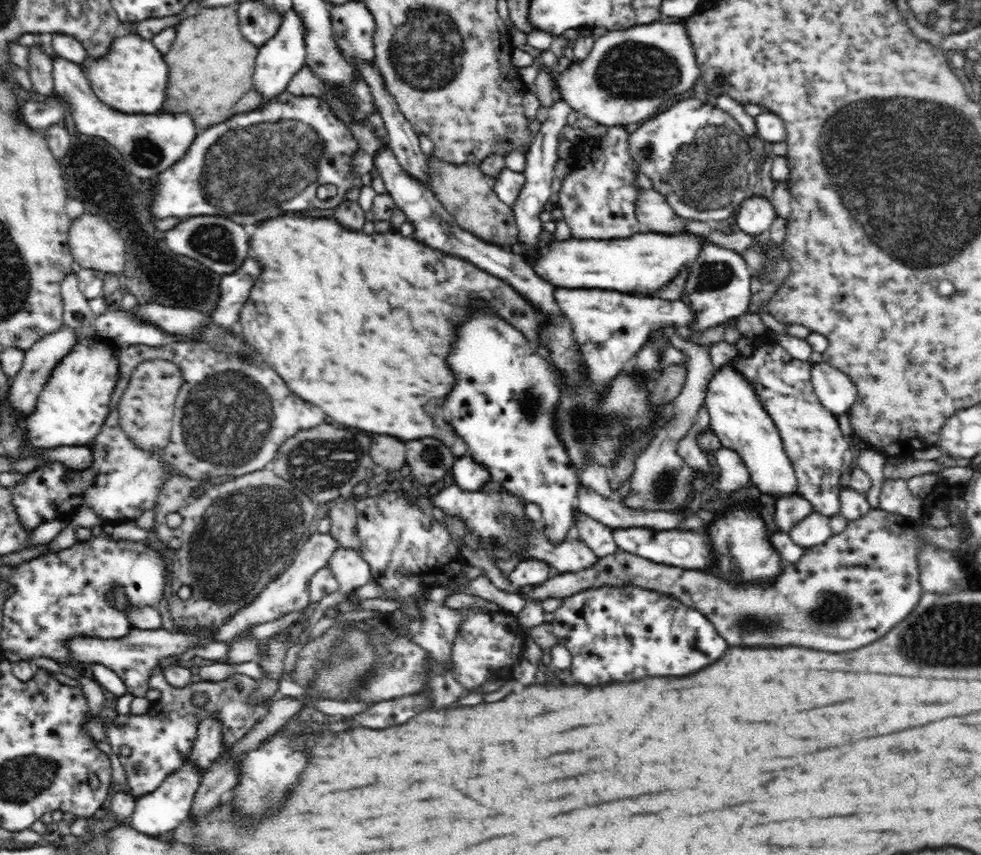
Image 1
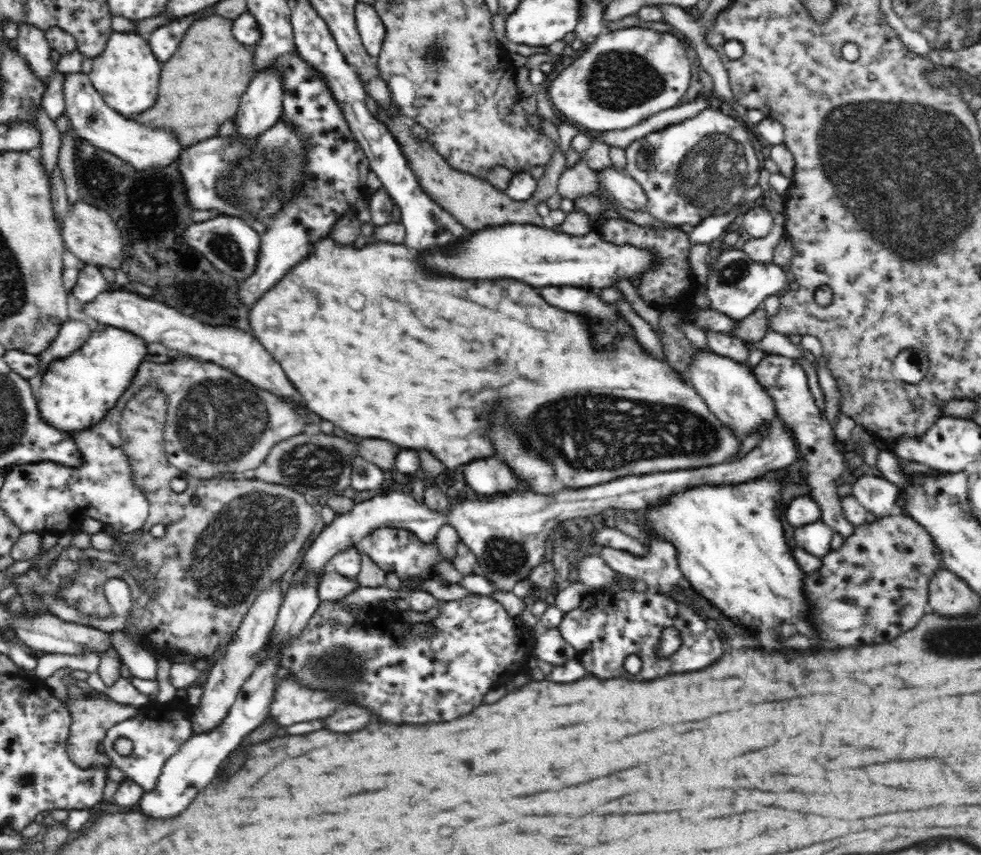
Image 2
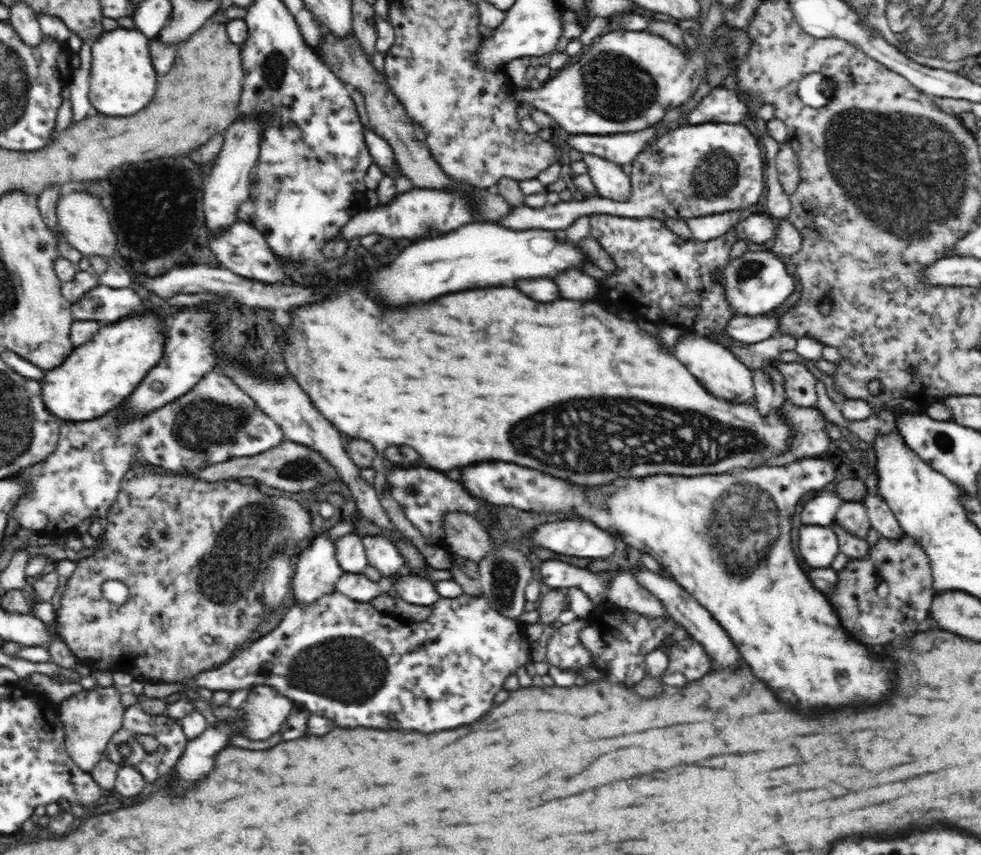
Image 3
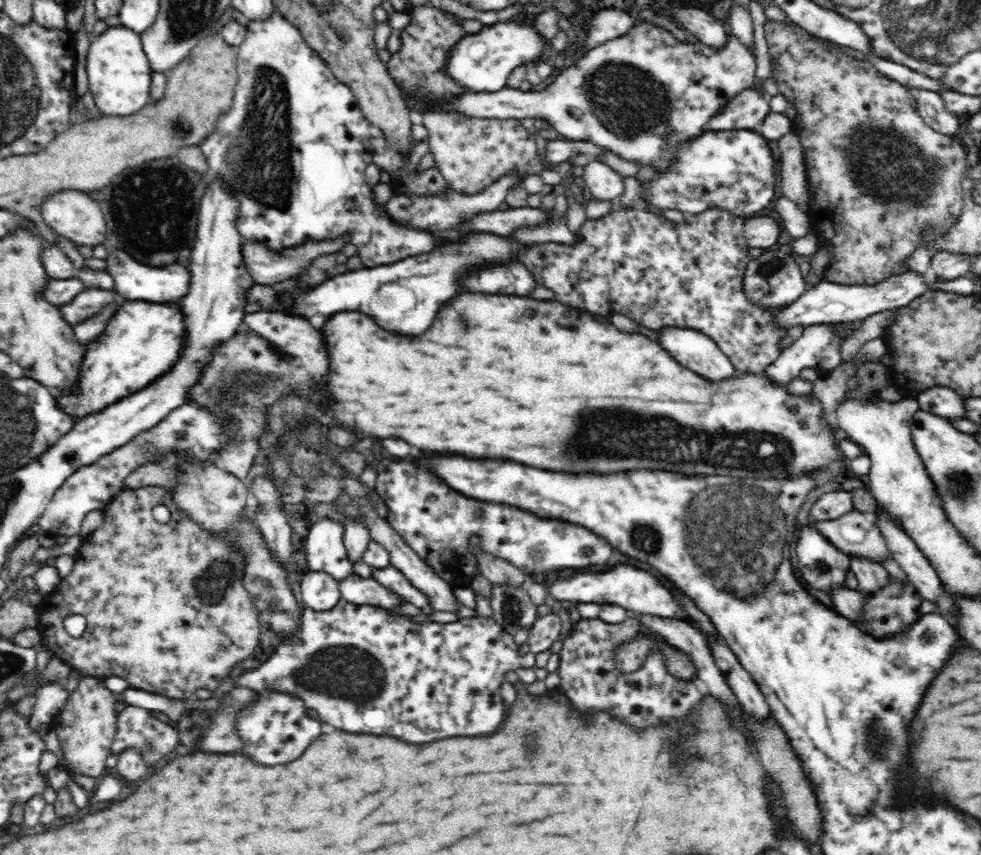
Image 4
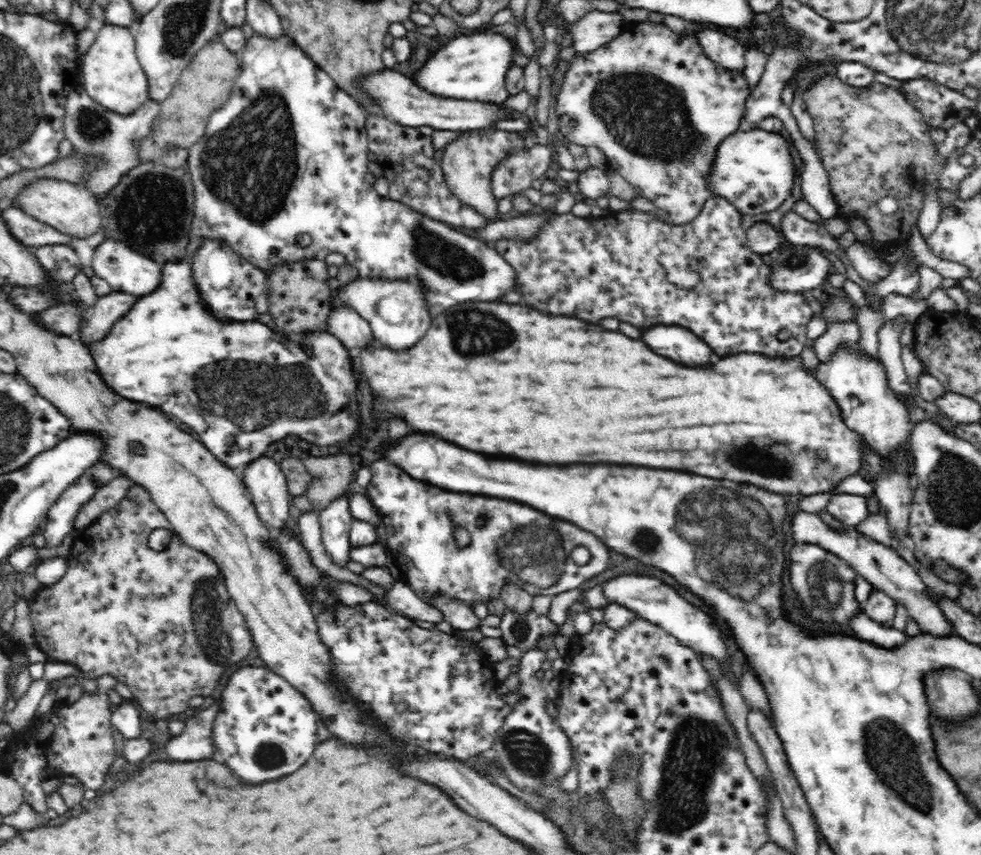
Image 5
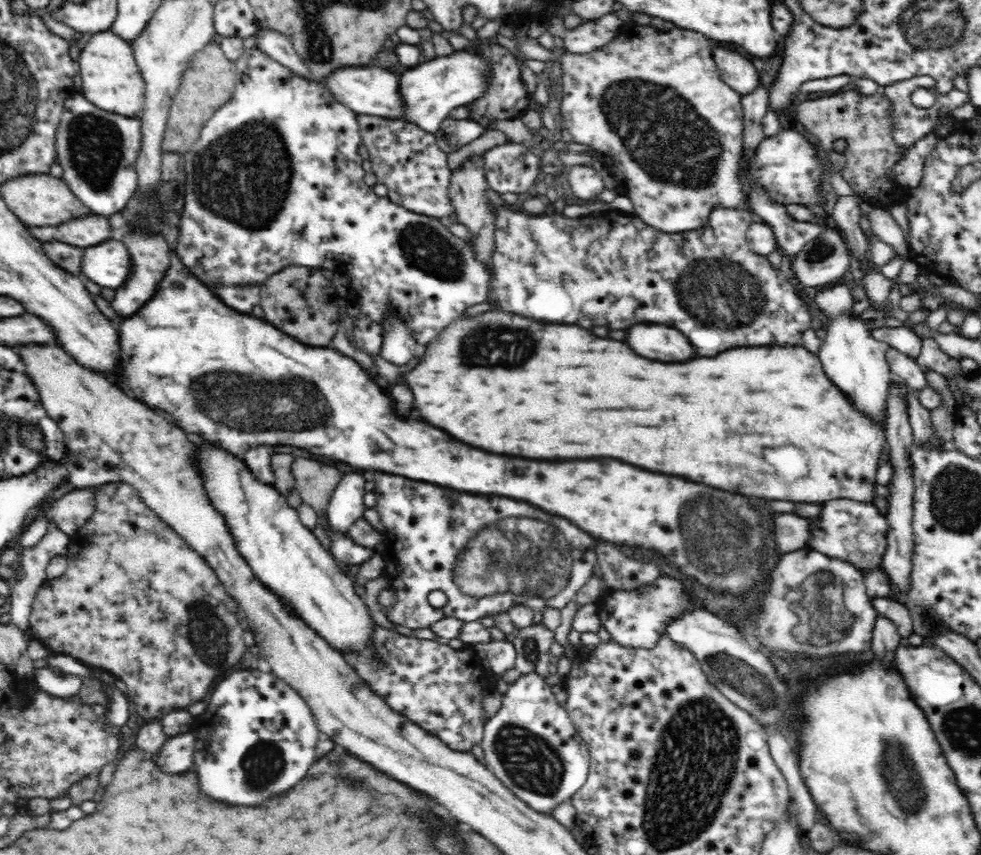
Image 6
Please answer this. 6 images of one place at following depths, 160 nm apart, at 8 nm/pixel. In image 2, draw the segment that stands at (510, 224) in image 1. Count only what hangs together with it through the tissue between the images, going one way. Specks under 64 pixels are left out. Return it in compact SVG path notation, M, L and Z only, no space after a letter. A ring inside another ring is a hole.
M399 117L380 118L388 130L395 135L401 145L401 151L408 161L409 167L418 179L422 190L444 210L447 210L460 224L463 224L469 231L478 232L486 228L502 226L505 224L521 225L531 224L544 227L549 224L547 219L538 215L536 205L548 200L557 192L558 180L566 167L565 153L558 147L558 129L547 126L540 130L548 138L556 142L556 150L550 158L550 162L544 166L544 174L537 180L537 189L527 201L514 201L506 196L506 193L497 189L487 179L480 179L476 175L468 174L466 171L454 170L446 162L446 159L438 154L438 151L427 140L421 141L412 131L412 127L403 124Z

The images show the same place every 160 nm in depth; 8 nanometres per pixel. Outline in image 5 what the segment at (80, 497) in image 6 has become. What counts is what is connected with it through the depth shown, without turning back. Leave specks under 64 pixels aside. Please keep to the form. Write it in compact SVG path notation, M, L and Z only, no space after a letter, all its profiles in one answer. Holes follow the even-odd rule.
M127 476L113 478L108 485L100 488L92 501L88 502L78 516L74 519L73 529L79 530L90 526L97 518L100 518L109 508L118 504L128 492L128 488L134 485L133 480Z

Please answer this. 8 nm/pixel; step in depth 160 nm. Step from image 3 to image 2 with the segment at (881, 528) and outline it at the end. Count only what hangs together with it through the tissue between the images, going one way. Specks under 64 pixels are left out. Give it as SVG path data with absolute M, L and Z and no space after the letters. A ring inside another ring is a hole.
M862 475L852 484L852 494L876 517L903 514L902 508L896 505L899 492L895 484L875 475Z

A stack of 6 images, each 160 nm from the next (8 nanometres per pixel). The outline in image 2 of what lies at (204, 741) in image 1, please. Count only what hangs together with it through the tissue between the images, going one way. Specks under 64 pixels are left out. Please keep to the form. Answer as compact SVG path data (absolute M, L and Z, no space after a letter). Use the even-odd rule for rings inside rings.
M275 581L274 584L257 596L257 600L254 601L254 604L244 615L238 630L232 636L232 640L223 648L224 656L213 663L205 679L201 681L203 692L200 704L194 712L189 714L192 734L202 734L215 729L226 718L230 707L238 698L242 685L256 670L255 658L257 657L257 652L269 640L270 632L274 628L274 622L276 622L276 616L280 606L282 606L283 598L284 594L282 594L280 583Z

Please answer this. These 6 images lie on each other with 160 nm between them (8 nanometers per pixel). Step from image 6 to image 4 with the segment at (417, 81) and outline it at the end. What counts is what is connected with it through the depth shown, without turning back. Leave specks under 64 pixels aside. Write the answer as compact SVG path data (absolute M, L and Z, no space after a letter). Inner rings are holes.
M532 22L494 23L484 26L477 33L466 35L454 48L453 58L449 62L448 73L456 78L461 86L466 86L470 92L494 92L502 90L510 73L526 63L536 62L544 50L544 42L540 34L534 30Z

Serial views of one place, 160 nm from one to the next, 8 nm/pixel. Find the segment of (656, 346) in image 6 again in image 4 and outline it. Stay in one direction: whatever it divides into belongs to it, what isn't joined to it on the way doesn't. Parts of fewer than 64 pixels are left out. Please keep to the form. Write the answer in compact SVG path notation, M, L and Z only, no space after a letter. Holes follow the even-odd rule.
M664 328L658 331L658 342L678 358L680 364L708 380L724 380L736 374L734 366L720 347L708 336L692 329Z

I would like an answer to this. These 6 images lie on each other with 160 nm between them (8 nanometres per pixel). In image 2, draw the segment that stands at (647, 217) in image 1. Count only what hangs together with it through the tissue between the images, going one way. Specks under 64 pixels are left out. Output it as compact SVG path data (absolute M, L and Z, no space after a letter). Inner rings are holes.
M607 167L599 173L604 187L612 193L612 197L626 209L644 211L648 202L638 176L628 174L616 167Z

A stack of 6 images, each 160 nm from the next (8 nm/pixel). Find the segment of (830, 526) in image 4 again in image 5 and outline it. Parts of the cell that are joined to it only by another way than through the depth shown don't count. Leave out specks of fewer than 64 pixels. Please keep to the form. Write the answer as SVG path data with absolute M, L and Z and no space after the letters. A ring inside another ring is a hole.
M806 512L794 514L794 542L818 542L818 546L849 562L859 576L863 576L873 588L883 590L884 594L888 594L896 603L904 604L908 616L914 618L921 631L932 631L934 635L957 634L952 623L946 619L946 615L938 607L938 603L928 595L927 586L914 567L904 559L900 559L899 554L891 547L859 535L857 531L849 533L834 531L816 514L806 514Z

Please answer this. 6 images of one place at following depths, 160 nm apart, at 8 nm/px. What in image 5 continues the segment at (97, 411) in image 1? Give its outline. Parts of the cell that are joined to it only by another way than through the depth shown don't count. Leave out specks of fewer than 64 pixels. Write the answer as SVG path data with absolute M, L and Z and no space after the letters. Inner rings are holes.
M168 262L168 264L162 267L162 282L160 282L160 286L152 294L139 298L134 306L132 306L132 310L126 316L122 316L122 318L116 321L114 327L108 332L108 336L92 343L88 347L90 354L94 357L95 372L97 372L103 384L110 388L111 392L119 394L121 398L134 401L136 404L146 404L150 407L158 406L160 411L175 416L178 418L179 424L184 423L185 429L189 429L193 434L197 434L199 441L219 461L222 461L231 469L237 466L245 468L247 464L264 455L270 443L278 442L278 440L282 440L286 436L298 436L298 438L302 438L306 442L312 442L312 444L316 444L320 448L324 448L324 446L326 448L330 446L340 447L340 444L342 445L344 442L351 442L353 438L358 438L358 434L360 434L360 428L358 428L360 426L360 422L358 422L360 420L360 412L358 412L358 400L356 400L356 394L354 394L354 382L350 382L350 370L346 370L346 354L348 354L348 349L344 346L344 343L340 342L340 350L334 348L334 358L312 356L292 337L289 338L277 330L272 330L266 324L261 324L260 321L220 322L218 318L214 318L214 313L208 310L208 306L202 304L203 301L198 292L196 284L192 279L191 265L186 264L186 262ZM328 368L334 372L334 380L320 380L322 374ZM236 418L240 422L252 422L252 426L244 424L246 430L240 430L238 424L234 422Z

